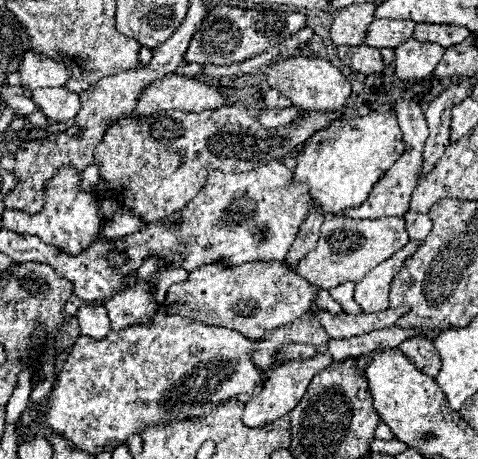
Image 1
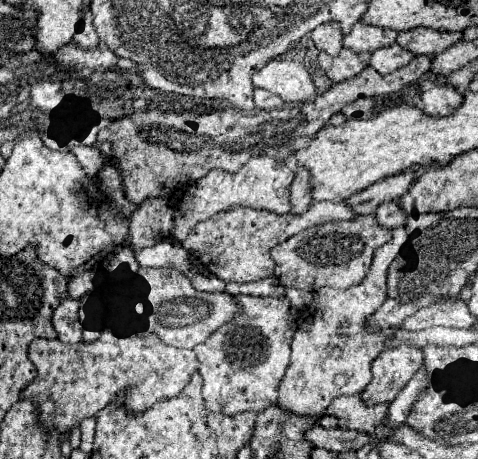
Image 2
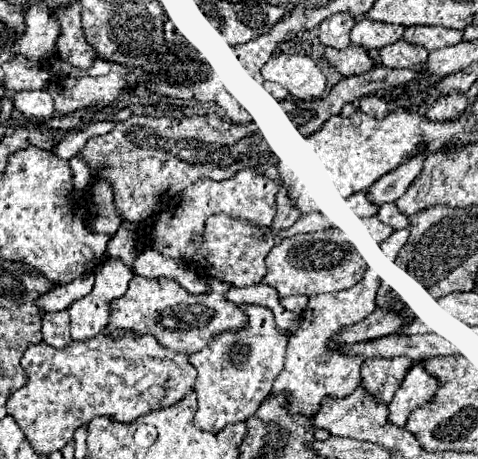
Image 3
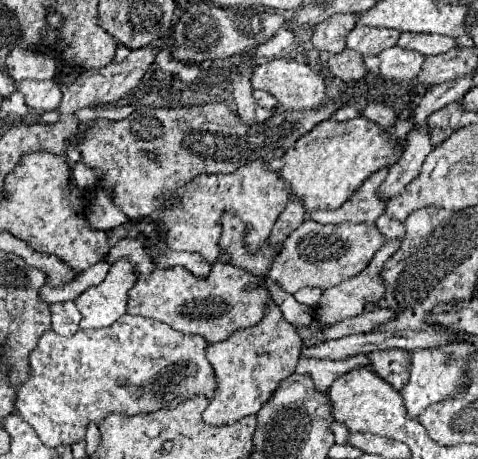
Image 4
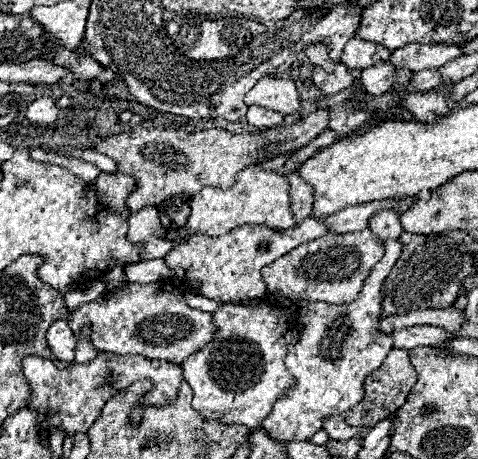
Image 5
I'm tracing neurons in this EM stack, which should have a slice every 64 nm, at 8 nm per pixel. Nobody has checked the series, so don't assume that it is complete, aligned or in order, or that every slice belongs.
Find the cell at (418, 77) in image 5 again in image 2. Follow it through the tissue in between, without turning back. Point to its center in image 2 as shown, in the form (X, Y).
(160, 152)

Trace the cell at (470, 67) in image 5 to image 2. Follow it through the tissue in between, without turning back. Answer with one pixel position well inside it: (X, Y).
(454, 58)

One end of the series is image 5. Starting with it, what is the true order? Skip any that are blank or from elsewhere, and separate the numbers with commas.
5, 2, 3, 4, 1

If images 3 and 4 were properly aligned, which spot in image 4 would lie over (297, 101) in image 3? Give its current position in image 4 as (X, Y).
(288, 108)

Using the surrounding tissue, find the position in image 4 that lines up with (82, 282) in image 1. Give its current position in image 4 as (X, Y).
(53, 274)

